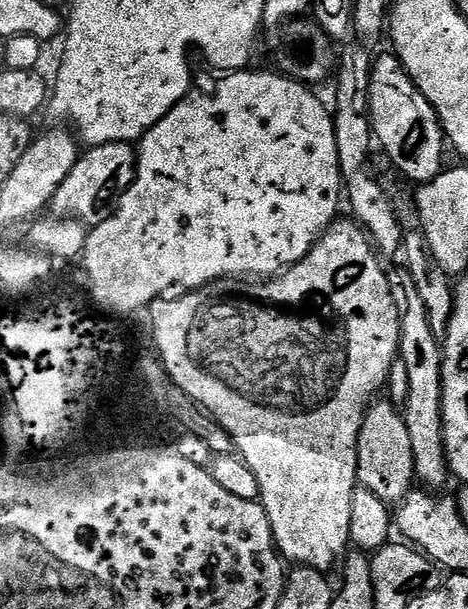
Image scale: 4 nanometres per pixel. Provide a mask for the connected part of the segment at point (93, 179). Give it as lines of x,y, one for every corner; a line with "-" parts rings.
129,143
87,147
79,155
76,166
72,166
72,174
60,182
60,190
56,190
52,201
53,215
78,220
85,226
104,222
112,215
111,205
134,181
135,163
136,152

